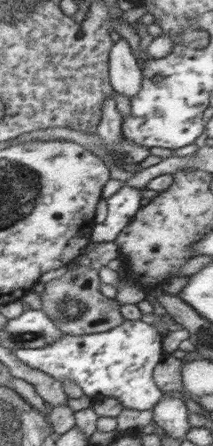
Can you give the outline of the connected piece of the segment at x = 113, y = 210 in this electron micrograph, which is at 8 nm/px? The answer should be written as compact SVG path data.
M120 187L108 201L108 217L93 227L91 239L94 242L115 241L118 234L128 225L142 207L142 194L134 187Z

